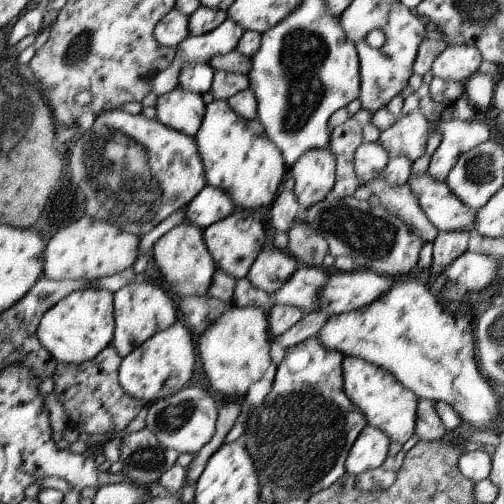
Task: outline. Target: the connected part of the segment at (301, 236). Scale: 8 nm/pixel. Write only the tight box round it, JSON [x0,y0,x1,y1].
[286,217,329,267]

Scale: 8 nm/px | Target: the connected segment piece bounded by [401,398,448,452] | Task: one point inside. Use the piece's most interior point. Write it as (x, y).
(428, 426)

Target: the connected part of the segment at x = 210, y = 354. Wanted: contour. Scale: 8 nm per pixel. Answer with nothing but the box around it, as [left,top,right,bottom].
[198,303,303,401]

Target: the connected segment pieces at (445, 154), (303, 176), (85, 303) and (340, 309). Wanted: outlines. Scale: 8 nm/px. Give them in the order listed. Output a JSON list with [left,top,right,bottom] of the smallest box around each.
[[428,119,490,182],[290,148,337,212],[37,286,114,365],[318,270,395,315]]

